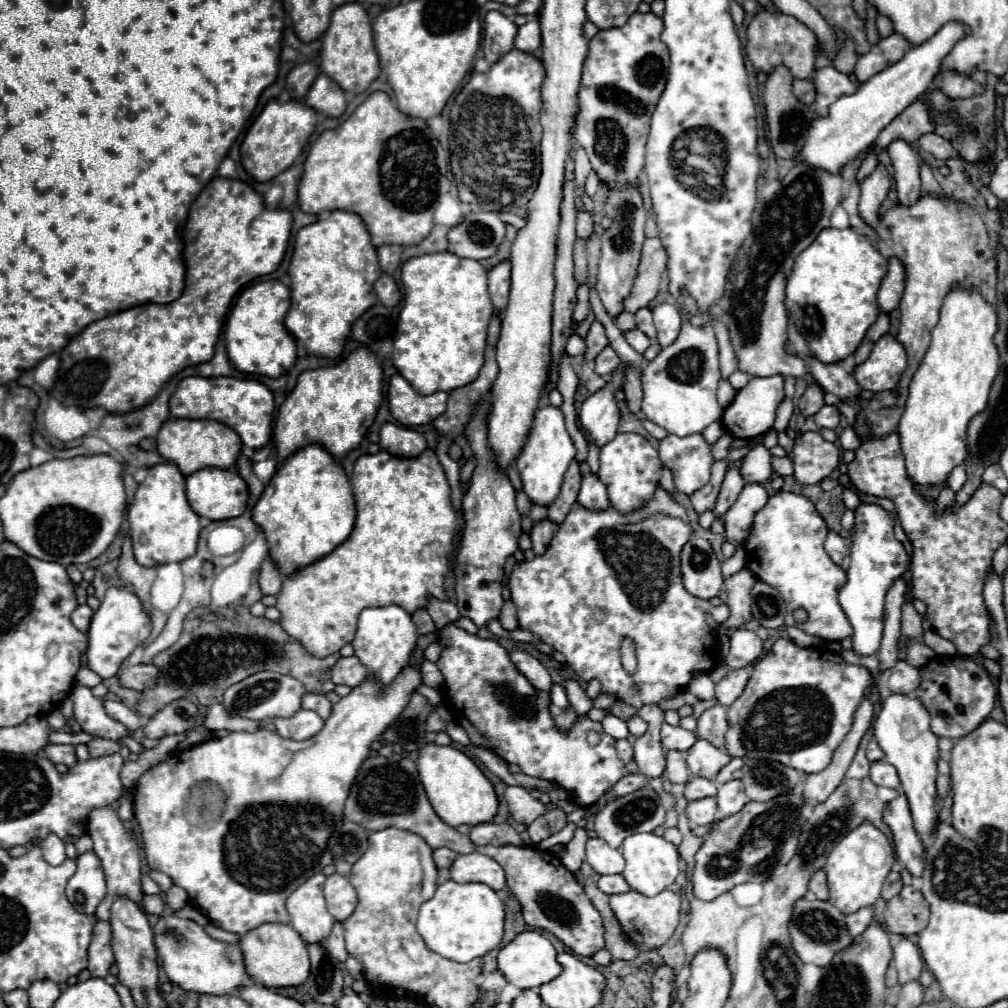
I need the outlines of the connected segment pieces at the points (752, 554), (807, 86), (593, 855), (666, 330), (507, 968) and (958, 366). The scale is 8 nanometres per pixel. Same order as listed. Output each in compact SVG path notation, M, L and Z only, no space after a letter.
M776 492L768 504L756 512L750 534L744 542L746 568L766 584L772 584L786 602L786 626L796 626L792 612L804 608L808 612L806 626L800 626L806 634L822 640L844 640L852 634L852 626L838 602L838 592L846 584L846 572L832 562L824 550L824 538L828 526L818 514L812 500L792 492Z
M796 80L794 86L792 86L792 92L796 92L796 98L802 102L802 104L812 104L814 102L814 86L810 80Z
M590 838L586 844L586 862L598 874L622 874L624 872L624 856L620 850L608 846L600 838Z
M664 302L656 308L652 308L652 314L654 314L654 326L658 330L656 342L662 348L666 348L668 344L672 344L676 340L676 336L680 334L680 328L682 328L678 306L672 302Z
M532 929L516 934L516 938L500 950L498 970L506 976L506 980L510 984L526 990L526 988L538 988L538 986L558 978L562 972L562 966L556 962L556 950L554 950L552 942L539 931Z
M956 288L944 298L940 310L940 322L932 330L932 344L912 378L906 410L898 426L908 478L916 486L946 486L950 472L956 466L964 464L964 456L968 456L966 446L968 420L980 414L984 410L984 404L988 404L988 392L1000 366L1000 356L996 356L996 346L992 342L996 328L998 318L994 306L984 302L974 288Z

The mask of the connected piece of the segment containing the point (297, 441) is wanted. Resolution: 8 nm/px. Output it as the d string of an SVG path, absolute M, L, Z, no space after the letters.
M368 348L354 350L338 366L322 366L306 370L298 376L298 384L278 408L274 424L274 456L284 462L296 448L304 444L324 444L336 460L358 448L364 434L374 422L382 402L382 366Z

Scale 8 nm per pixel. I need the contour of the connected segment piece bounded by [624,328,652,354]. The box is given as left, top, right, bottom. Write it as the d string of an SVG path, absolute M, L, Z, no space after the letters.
M638 328L626 332L624 336L626 336L626 342L628 342L636 352L640 352L640 354L644 354L644 352L648 350L648 346L652 344L652 340L650 340L648 336L644 336L644 332L640 332Z

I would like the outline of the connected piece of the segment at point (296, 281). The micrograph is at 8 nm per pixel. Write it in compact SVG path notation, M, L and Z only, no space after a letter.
M336 210L330 212L326 220L298 230L288 274L292 280L292 308L286 316L288 332L304 346L306 354L338 358L352 324L378 302L372 286L382 270L378 266L376 248L370 244L370 234L360 216Z

